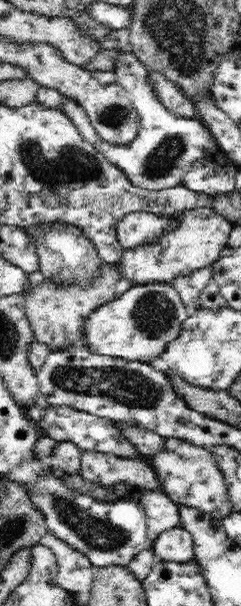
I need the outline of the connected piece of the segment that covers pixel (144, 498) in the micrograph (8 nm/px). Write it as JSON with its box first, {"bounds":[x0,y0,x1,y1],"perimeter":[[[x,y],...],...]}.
{"bounds":[136,489,182,541],"perimeter":[[[160,489],[141,490],[136,498],[145,508],[149,540],[155,541],[163,531],[182,528],[179,506],[165,492]]]}

